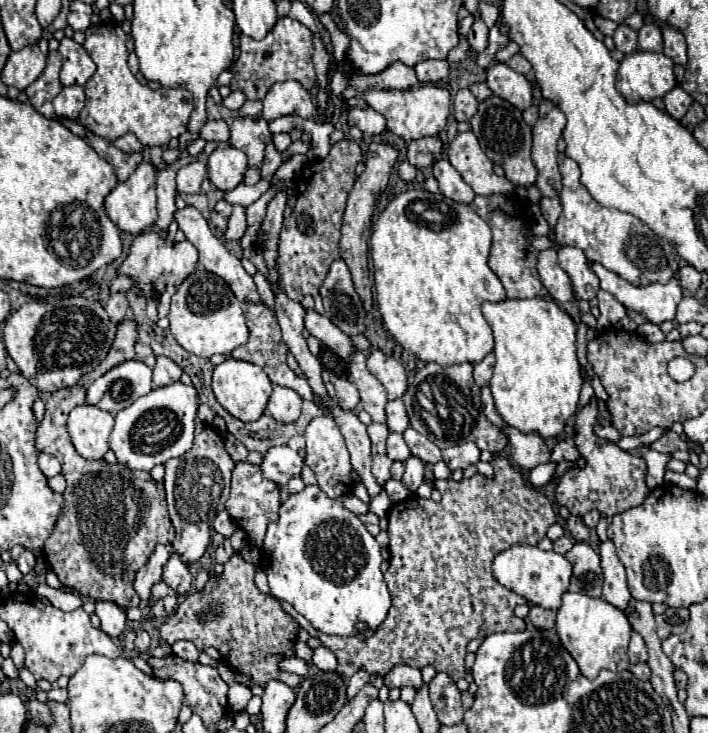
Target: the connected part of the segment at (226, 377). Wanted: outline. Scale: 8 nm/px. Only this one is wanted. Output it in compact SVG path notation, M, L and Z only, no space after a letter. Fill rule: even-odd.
M226 359L214 369L212 377L212 387L218 403L236 419L240 421L258 421L268 405L270 393L272 393L272 383L268 375L254 363L248 361L236 361L236 359Z

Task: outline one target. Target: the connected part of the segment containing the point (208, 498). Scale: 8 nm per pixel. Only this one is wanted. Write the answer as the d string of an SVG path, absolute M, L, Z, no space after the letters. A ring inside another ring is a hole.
M206 423L196 425L196 439L190 451L164 463L166 499L170 519L176 529L176 539L172 547L178 555L182 555L184 563L198 561L210 545L210 525L214 521L214 515L218 513L218 505L224 503L224 499L228 499L230 495L230 477L234 465L236 463L224 449L224 439L214 431L214 427Z

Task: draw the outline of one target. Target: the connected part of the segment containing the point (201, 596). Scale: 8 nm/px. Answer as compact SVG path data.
M238 553L224 565L224 573L208 579L204 591L194 591L184 597L178 609L166 617L160 627L160 637L174 645L180 639L192 641L200 651L206 647L216 647L232 669L248 675L254 685L266 685L270 679L280 679L292 689L302 681L296 673L282 673L278 663L294 655L296 635L300 631L298 623L282 611L280 603L258 591L254 583L256 565L246 563Z

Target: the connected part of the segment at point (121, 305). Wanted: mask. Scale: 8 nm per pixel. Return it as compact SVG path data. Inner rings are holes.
M120 291L120 293L112 293L110 295L110 299L108 299L108 303L106 303L106 311L108 311L108 315L110 315L110 319L114 321L114 323L120 323L122 319L126 319L126 315L128 315L128 299L126 299L126 293L124 291Z

